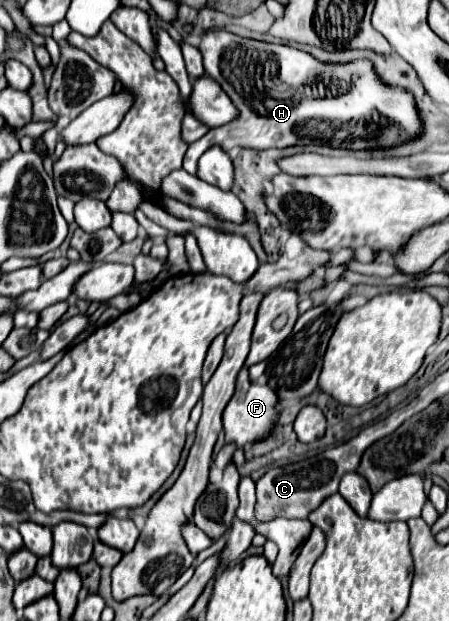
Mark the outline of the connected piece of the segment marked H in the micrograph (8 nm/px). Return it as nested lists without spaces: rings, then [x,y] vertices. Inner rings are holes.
[[[209,30],[209,32],[205,32],[201,36],[201,42],[199,42],[197,48],[203,54],[203,66],[205,66],[205,70],[209,70],[209,76],[219,82],[219,86],[229,94],[229,98],[237,104],[237,108],[241,112],[239,118],[233,124],[229,124],[229,150],[233,146],[265,150],[265,148],[287,148],[287,146],[307,146],[307,144],[327,144],[327,146],[345,148],[345,150],[389,150],[389,148],[395,148],[395,146],[399,146],[399,144],[403,144],[407,140],[419,138],[423,134],[423,120],[419,116],[419,108],[415,104],[413,94],[407,88],[391,86],[391,84],[381,82],[381,78],[377,76],[377,72],[373,70],[369,60],[357,58],[357,60],[347,62],[347,64],[325,64],[325,62],[319,62],[317,58],[313,58],[309,52],[303,52],[299,48],[291,48],[291,46],[285,46],[285,44],[269,44],[269,42],[253,40],[253,38],[243,38],[243,36],[231,34],[227,30]],[[317,78],[327,82],[323,86],[323,94],[317,92]]]

